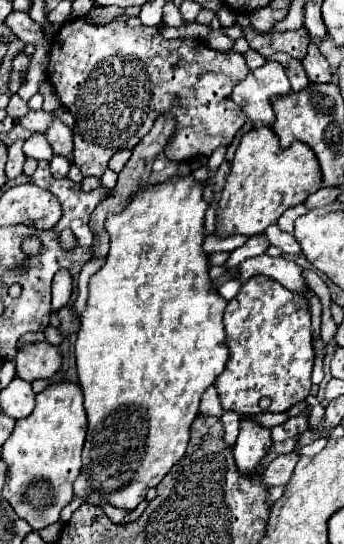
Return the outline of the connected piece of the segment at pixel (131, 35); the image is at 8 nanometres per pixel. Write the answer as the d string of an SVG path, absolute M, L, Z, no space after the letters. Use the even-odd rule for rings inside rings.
M119 16L119 18L115 18L115 20L113 20L111 24L107 24L107 26L95 26L95 24L91 24L91 22L83 20L83 18L63 24L63 26L59 28L59 32L53 36L51 54L49 54L49 72L47 72L47 78L49 78L49 82L53 84L55 92L59 94L63 106L65 106L65 108L73 114L73 118L75 118L75 128L73 128L73 162L75 162L75 166L81 170L83 176L101 178L103 172L107 170L109 158L111 158L117 150L121 150L121 148L135 148L137 142L151 130L153 122L155 122L159 116L165 116L165 114L173 116L175 120L187 118L187 122L183 122L185 126L183 126L183 124L177 124L175 136L167 142L167 146L165 146L165 150L163 150L169 160L173 160L173 162L189 162L189 160L195 158L195 156L211 156L219 146L227 146L227 144L235 138L237 130L239 130L239 128L245 124L245 120L247 120L245 114L243 114L243 110L231 100L231 90L233 90L233 86L235 86L237 82L241 82L247 74L249 74L249 68L247 68L247 64L245 64L245 58L243 58L241 54L233 52L233 50L229 50L229 52L217 52L217 50L211 50L203 40L167 40L167 38L161 36L161 32L159 32L157 28L147 28L147 26L143 26L143 24L139 22L139 18ZM173 94L177 94L177 96L181 98L181 104L179 104L179 106L173 106L173 100L171 100Z

